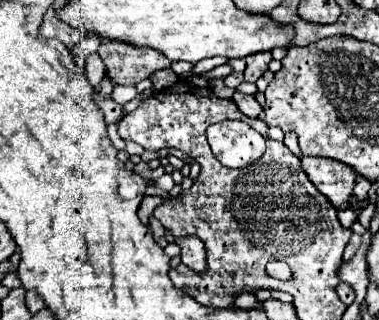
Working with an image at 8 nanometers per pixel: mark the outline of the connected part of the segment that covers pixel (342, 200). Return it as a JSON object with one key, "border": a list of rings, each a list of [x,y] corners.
{"border":[[[301,157],[301,167],[307,173],[309,181],[331,201],[335,209],[345,209],[351,203],[349,197],[353,193],[357,173],[349,165],[343,165],[341,161],[333,161],[333,159],[323,159],[323,157]]]}

